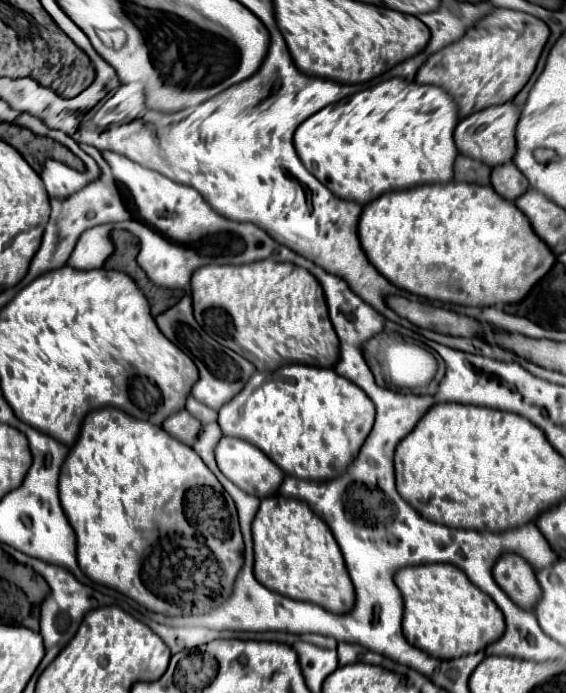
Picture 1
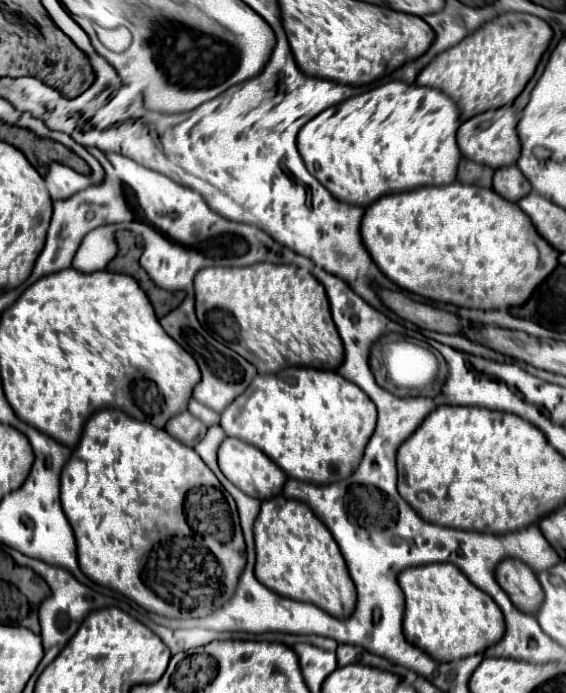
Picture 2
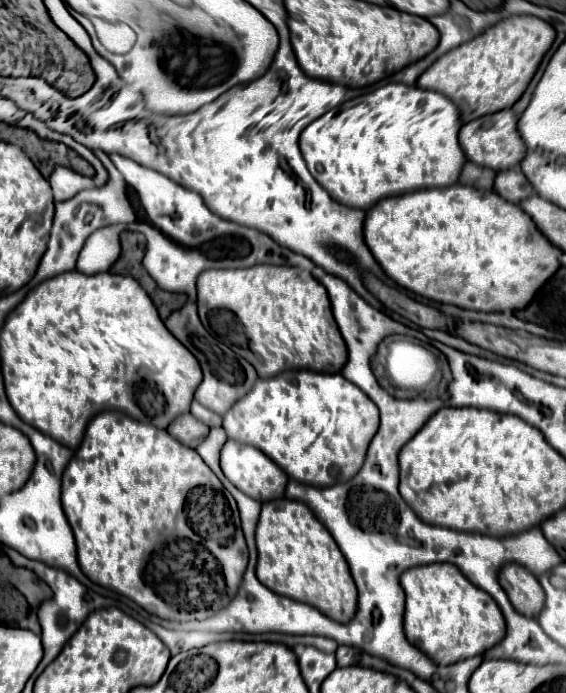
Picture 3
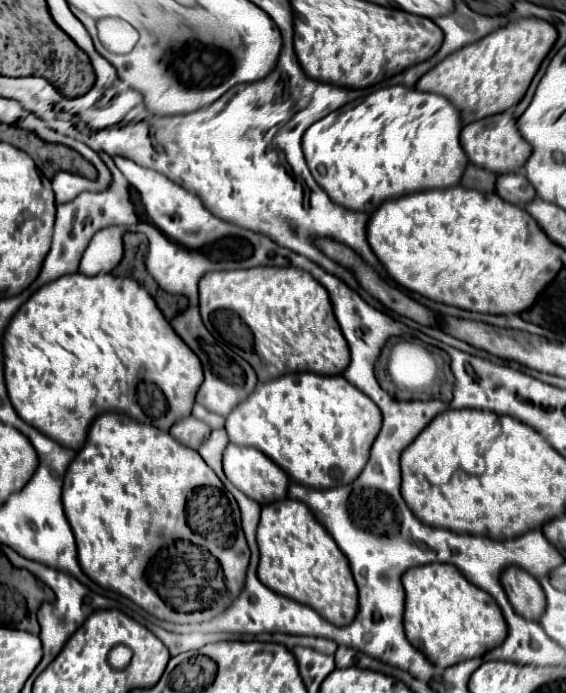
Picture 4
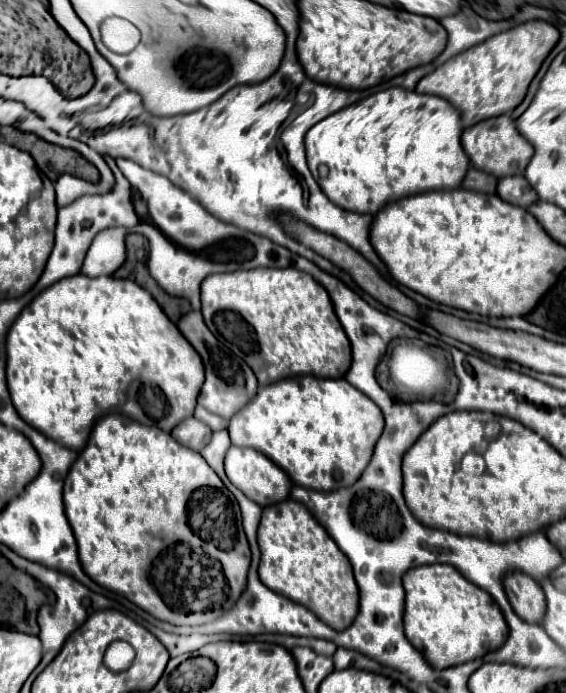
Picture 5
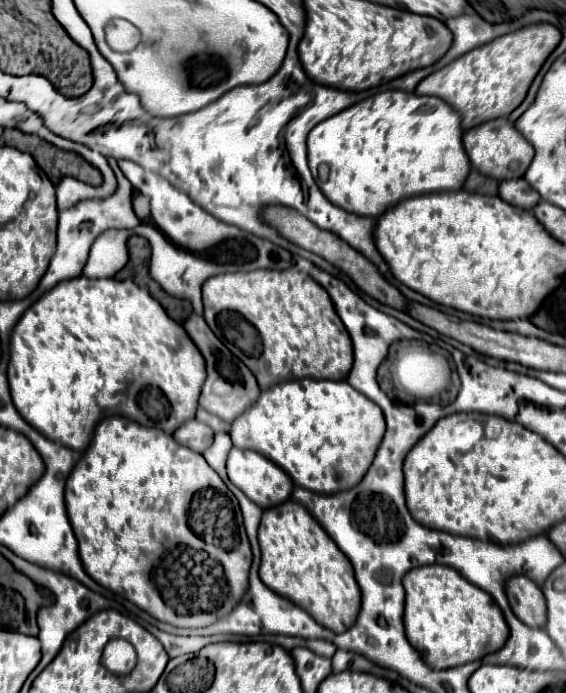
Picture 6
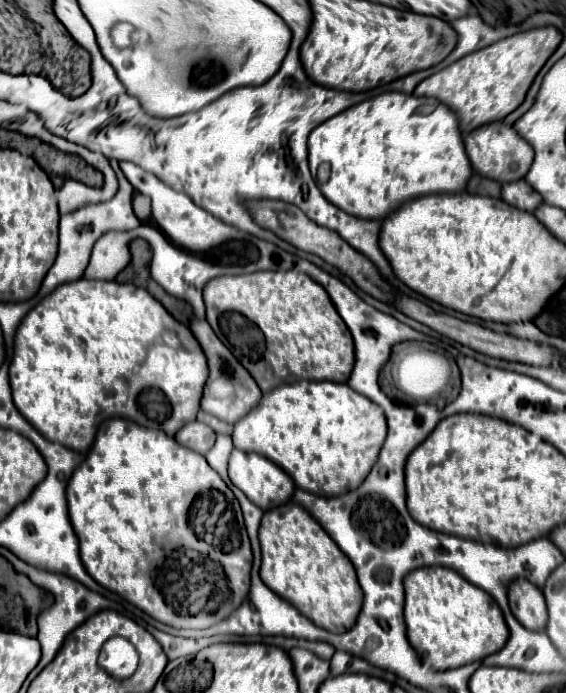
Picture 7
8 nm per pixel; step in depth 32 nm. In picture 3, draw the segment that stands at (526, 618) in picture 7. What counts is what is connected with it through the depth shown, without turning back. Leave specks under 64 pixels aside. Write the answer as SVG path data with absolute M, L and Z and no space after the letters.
M506 564L500 570L500 586L508 594L512 606L528 618L536 618L544 608L544 590L534 574L520 564Z

